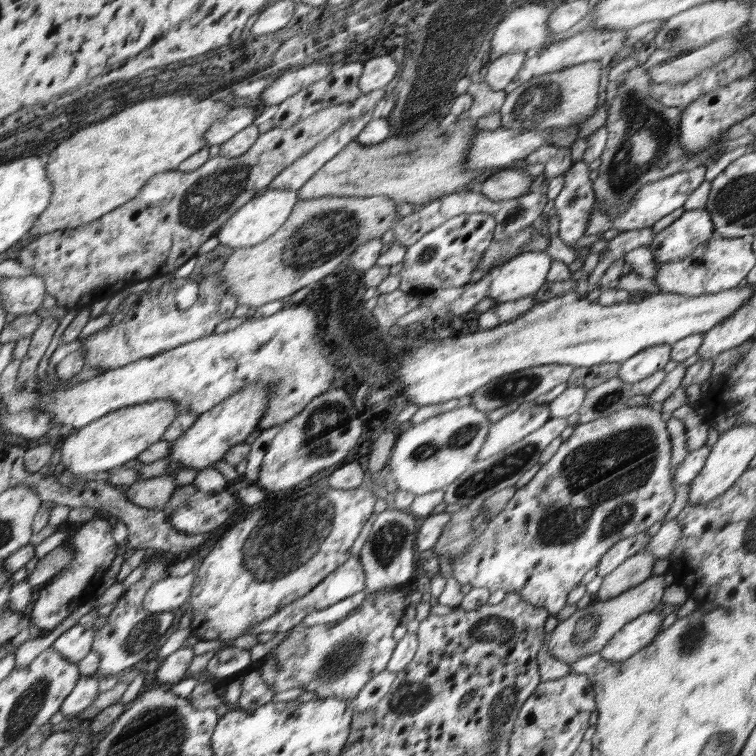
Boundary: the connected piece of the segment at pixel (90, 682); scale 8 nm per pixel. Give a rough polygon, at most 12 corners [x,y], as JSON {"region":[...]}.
{"region":[[82,675],[59,711],[73,718],[99,695],[97,675]]}

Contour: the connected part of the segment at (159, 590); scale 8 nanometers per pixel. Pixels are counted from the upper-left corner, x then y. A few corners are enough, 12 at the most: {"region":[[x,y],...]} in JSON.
{"region":[[196,573],[164,577],[144,595],[148,612],[177,610]]}

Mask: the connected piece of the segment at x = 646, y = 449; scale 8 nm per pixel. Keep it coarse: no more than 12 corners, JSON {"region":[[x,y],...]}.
{"region":[[660,410],[579,423],[452,563],[557,616],[674,502]]}

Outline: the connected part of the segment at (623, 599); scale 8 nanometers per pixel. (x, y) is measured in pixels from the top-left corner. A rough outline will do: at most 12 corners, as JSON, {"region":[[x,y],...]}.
{"region":[[665,574],[594,600],[559,622],[548,653],[599,653],[663,600]]}

